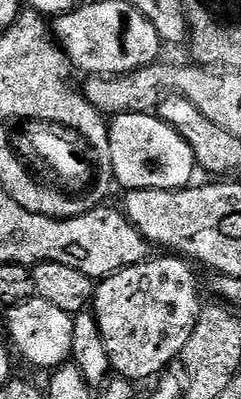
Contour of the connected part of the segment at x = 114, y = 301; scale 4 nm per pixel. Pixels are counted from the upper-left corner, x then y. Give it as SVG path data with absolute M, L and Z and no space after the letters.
M160 254L157 260L149 258L142 264L124 268L112 276L105 276L96 284L94 311L102 342L106 342L106 354L110 354L113 373L133 382L148 379L151 381L167 369L164 368L167 364L175 365L179 361L180 351L190 339L202 307L200 284L196 281L196 272L191 267L195 268L179 255Z

